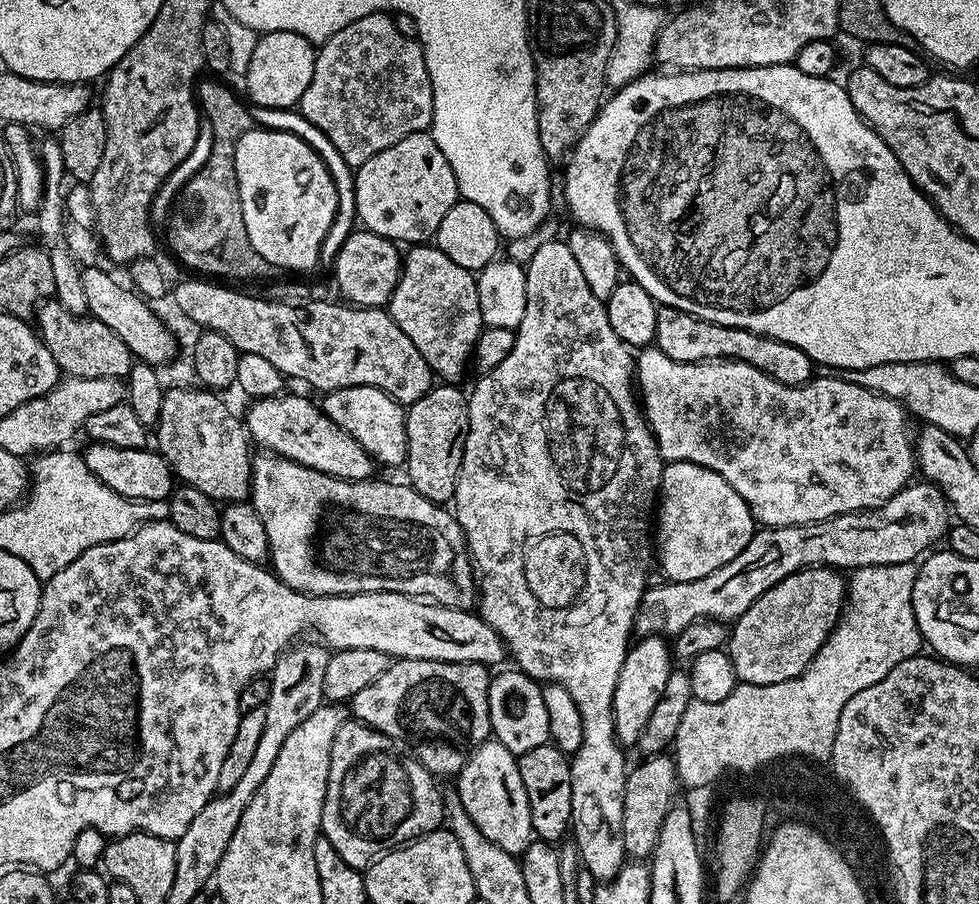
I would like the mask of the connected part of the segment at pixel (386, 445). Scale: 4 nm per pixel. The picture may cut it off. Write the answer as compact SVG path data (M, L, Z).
M350 386L327 393L322 400L322 411L326 413L350 438L358 441L358 446L370 454L377 465L385 464L396 468L408 459L408 439L406 438L406 408L392 396L386 395L374 386Z

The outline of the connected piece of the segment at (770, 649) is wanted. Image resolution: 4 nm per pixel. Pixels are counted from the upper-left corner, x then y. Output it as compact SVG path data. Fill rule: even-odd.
M804 568L800 572L782 578L766 594L762 594L741 616L736 617L726 641L726 651L732 660L737 681L741 684L766 686L774 682L786 682L798 678L810 666L814 654L818 654L826 638L836 628L846 603L846 580L837 569Z

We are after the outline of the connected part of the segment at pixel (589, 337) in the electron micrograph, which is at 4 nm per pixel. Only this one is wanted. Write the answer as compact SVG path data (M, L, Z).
M557 238L538 246L534 258L529 260L526 265L526 314L522 314L522 322L517 328L516 345L514 350L510 350L509 356L506 357L494 370L483 373L479 377L480 381L476 384L476 389L470 392L468 396L468 413L470 414L470 426L466 434L466 450L462 454L462 466L458 474L456 483L456 495L454 497L454 515L456 521L460 523L461 530L464 531L464 541L468 543L468 555L472 557L472 563L478 576L478 614L486 621L504 640L504 646L509 657L516 659L515 667L519 671L531 676L537 682L547 682L549 684L560 684L566 690L570 690L570 698L574 698L574 703L578 705L578 714L582 714L582 746L571 757L572 769L570 770L570 786L572 787L572 827L570 829L571 839L574 841L577 850L580 852L580 858L583 867L590 873L597 882L607 882L613 880L620 869L626 863L624 854L624 843L622 842L622 802L624 801L624 787L628 772L624 768L624 752L619 740L616 738L614 730L614 690L618 686L618 674L622 674L622 662L626 658L630 641L634 636L636 626L636 615L640 609L640 603L647 589L647 572L654 564L654 509L658 504L658 493L660 490L660 479L662 470L665 466L665 460L660 456L660 451L656 445L656 439L652 436L652 429L648 427L647 419L638 403L637 393L634 391L634 356L628 345L614 334L614 326L610 326L610 318L605 301L594 298L594 293L590 291L590 286L586 282L586 277L582 274L582 269L578 267L578 261L574 254L570 254L570 246L563 239Z

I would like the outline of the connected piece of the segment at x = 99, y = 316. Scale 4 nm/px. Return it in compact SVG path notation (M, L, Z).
M100 268L82 271L82 287L86 290L86 304L92 319L110 326L126 346L130 346L133 357L153 366L161 366L176 356L176 336L160 321L153 305L131 287L119 284L112 276L107 276Z

